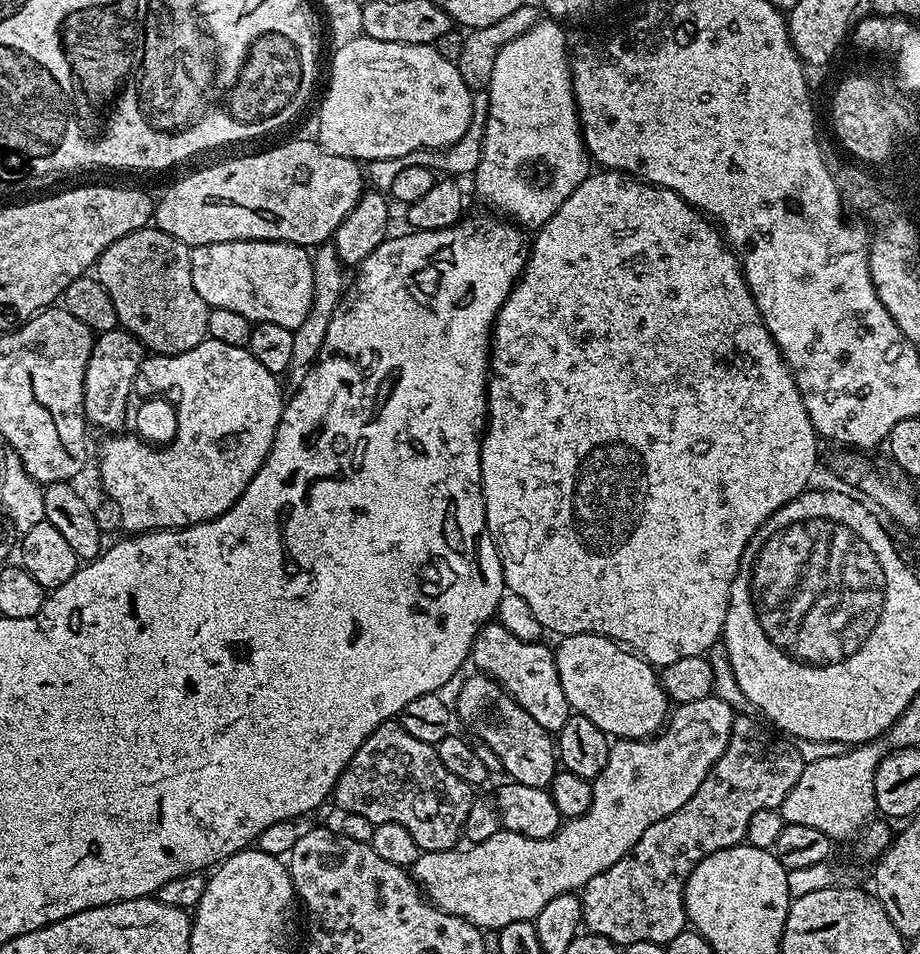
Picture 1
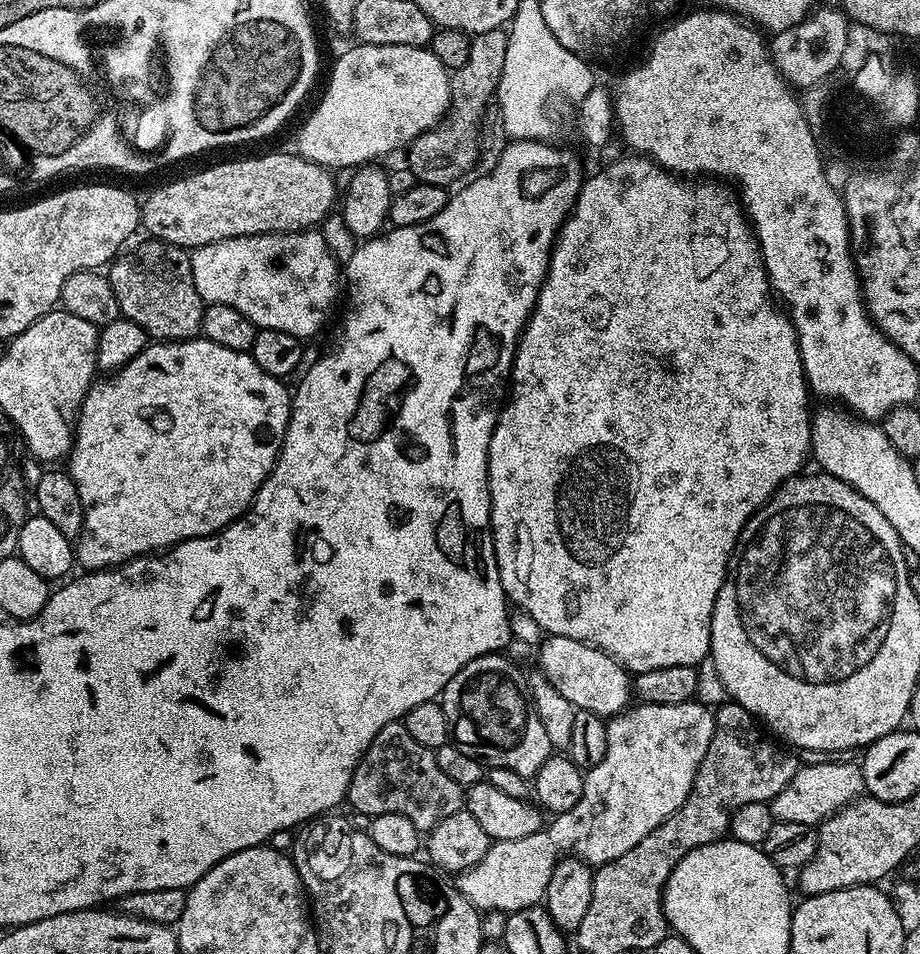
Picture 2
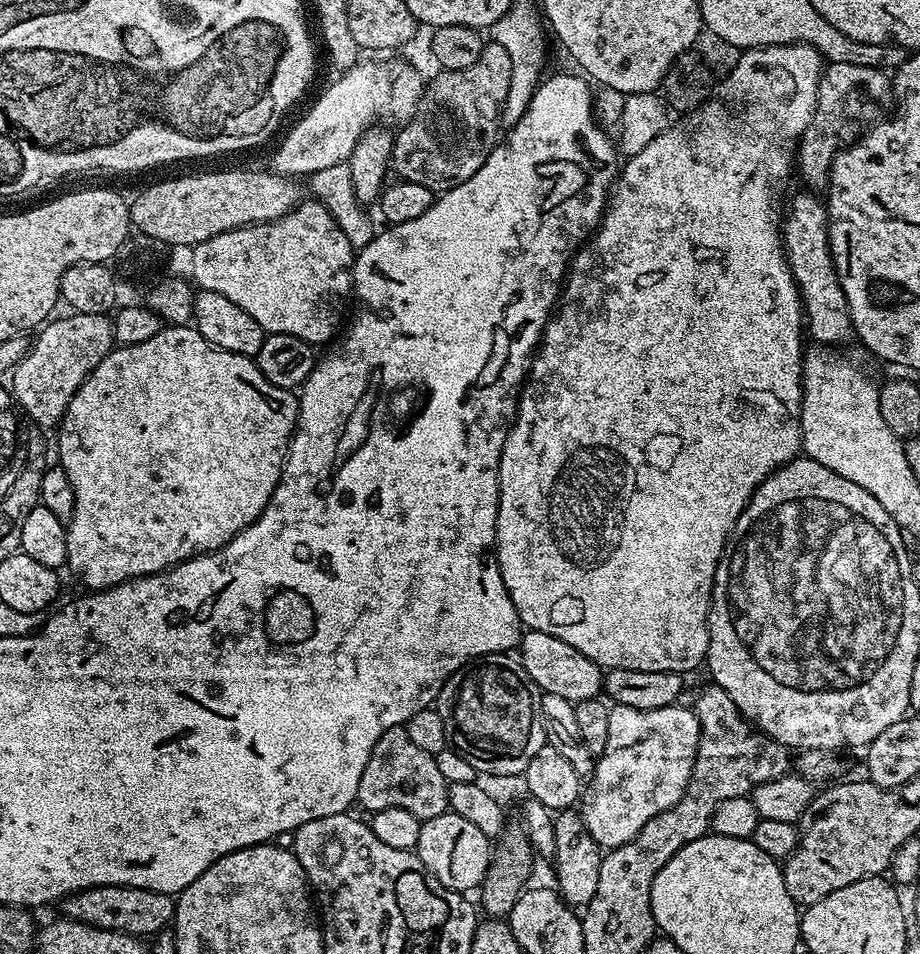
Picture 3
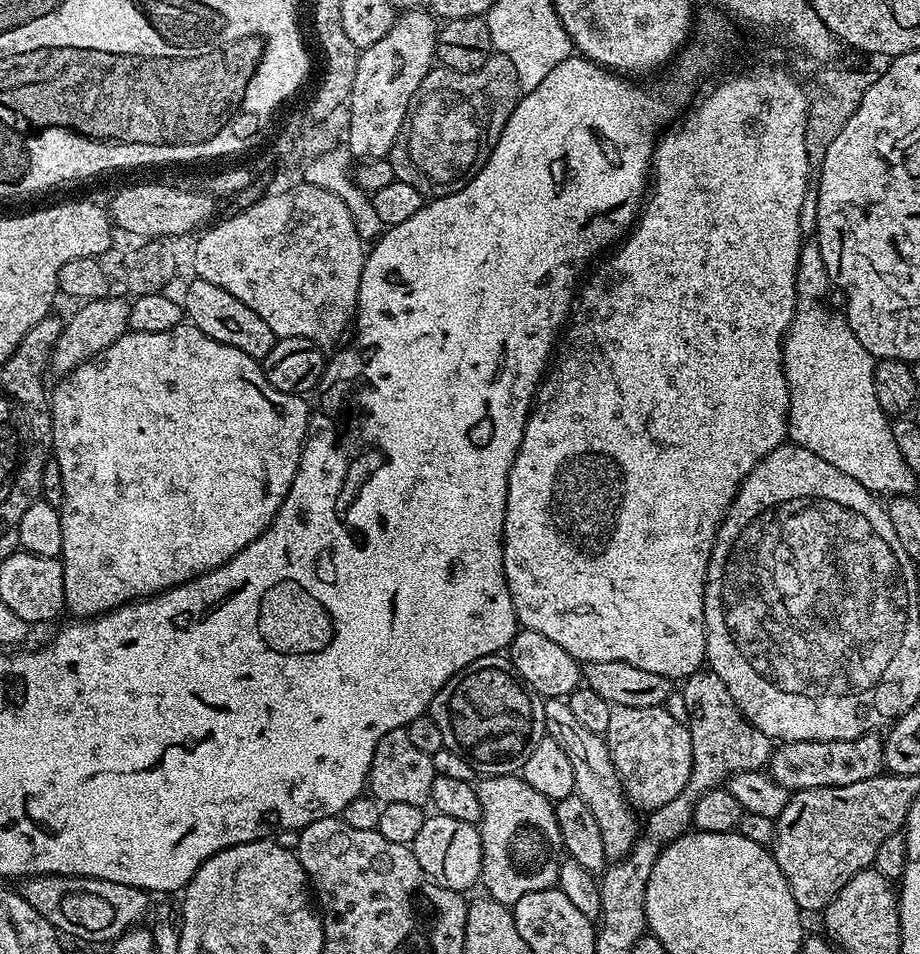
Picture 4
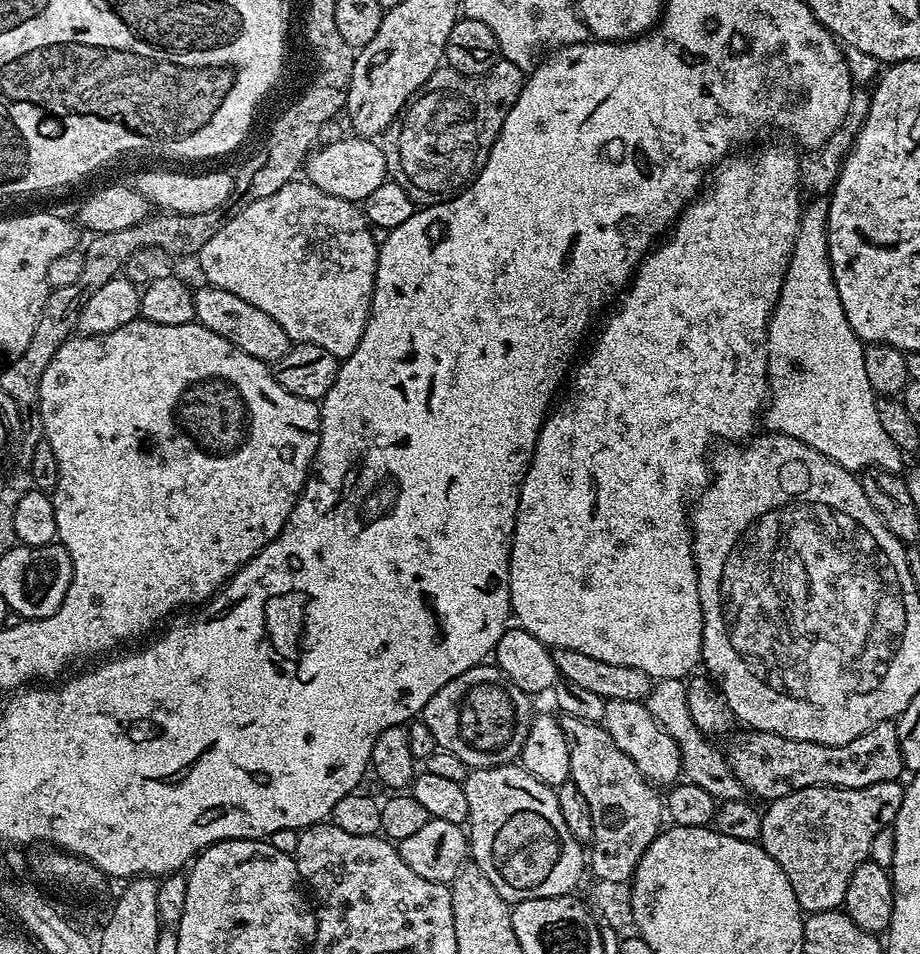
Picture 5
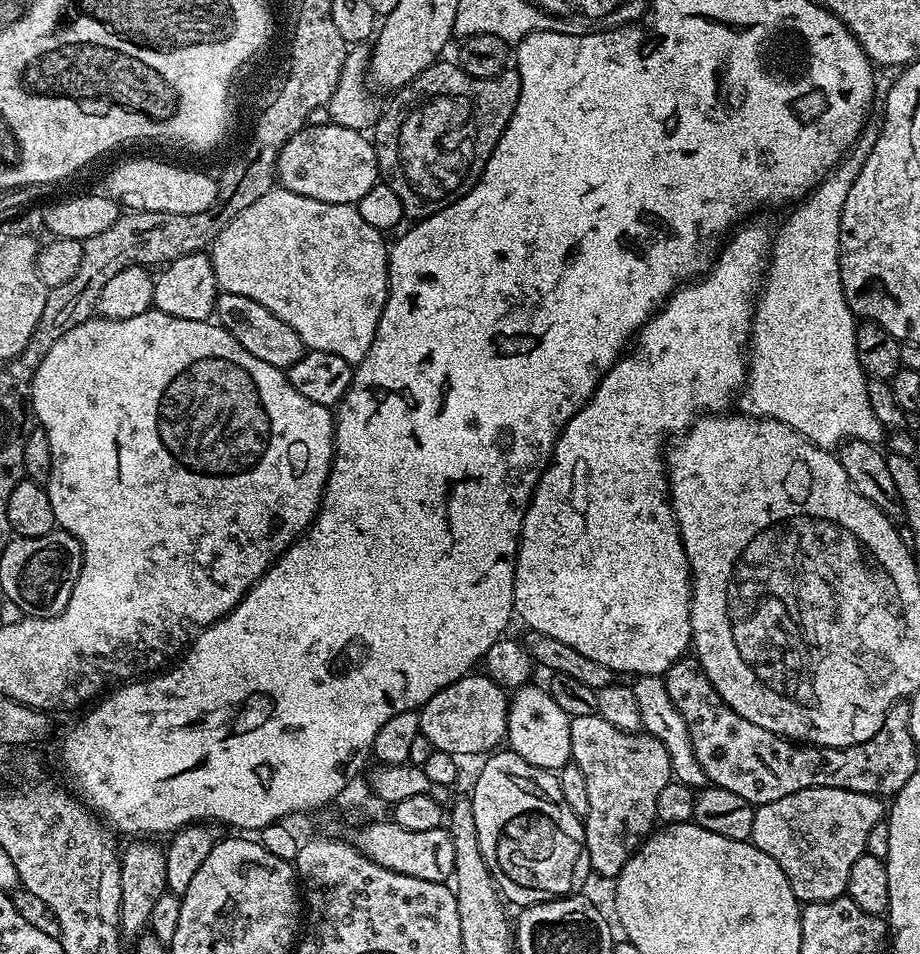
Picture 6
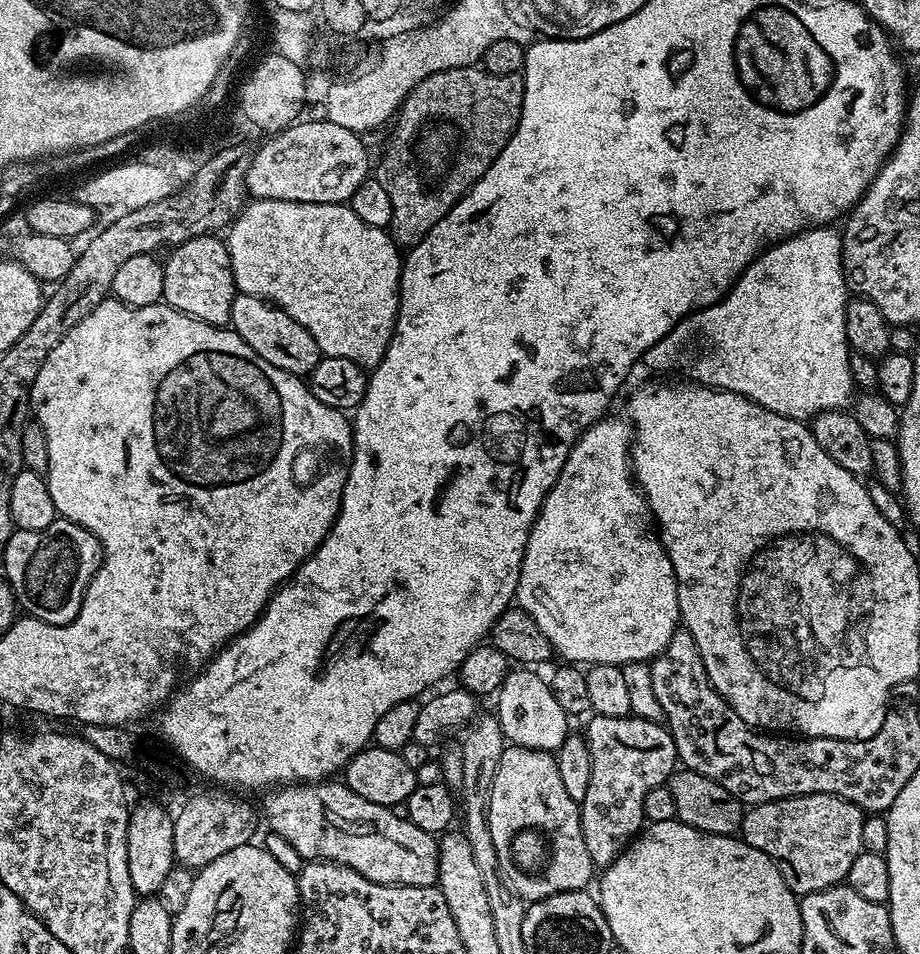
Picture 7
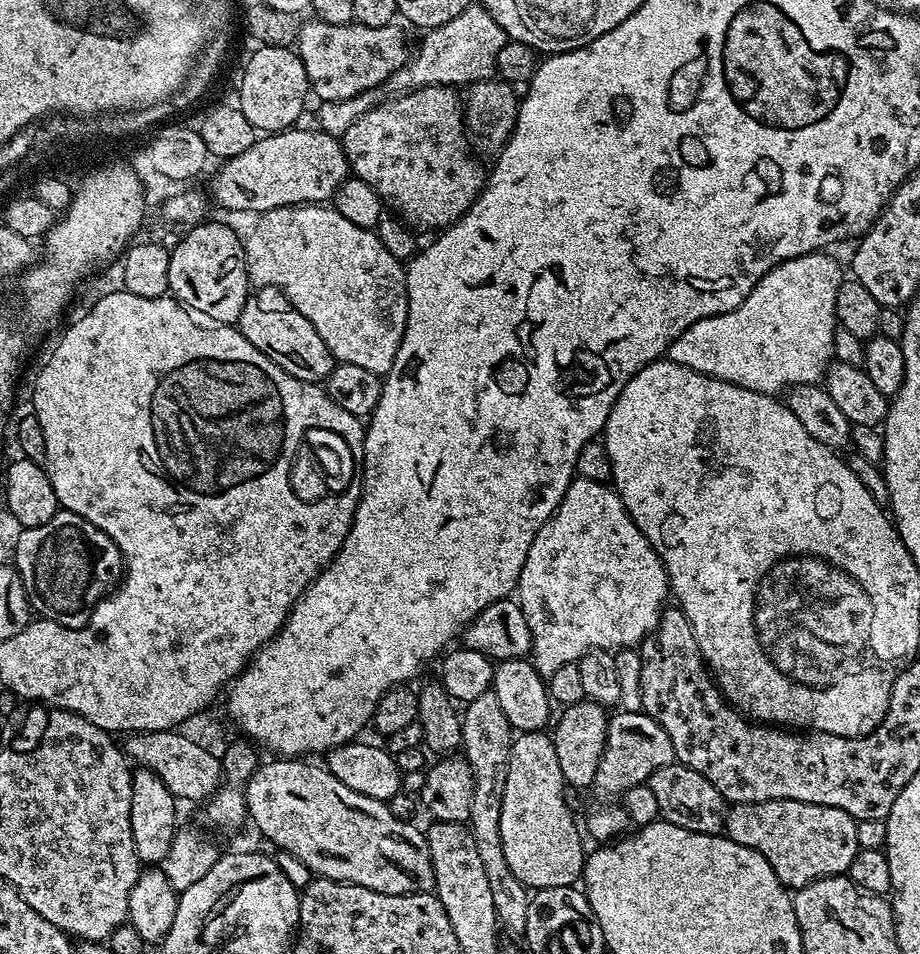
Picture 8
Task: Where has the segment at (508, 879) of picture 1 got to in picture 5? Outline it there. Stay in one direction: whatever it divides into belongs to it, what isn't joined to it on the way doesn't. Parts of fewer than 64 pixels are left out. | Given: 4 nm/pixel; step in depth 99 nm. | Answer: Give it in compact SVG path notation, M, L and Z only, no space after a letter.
M605 700L602 727L608 731L610 738L614 738L618 750L629 756L634 766L638 766L638 770L642 770L642 774L654 786L671 786L681 779L678 746L674 738L670 738L670 734L666 734L662 726L658 726L654 714L650 714L647 703L638 700Z

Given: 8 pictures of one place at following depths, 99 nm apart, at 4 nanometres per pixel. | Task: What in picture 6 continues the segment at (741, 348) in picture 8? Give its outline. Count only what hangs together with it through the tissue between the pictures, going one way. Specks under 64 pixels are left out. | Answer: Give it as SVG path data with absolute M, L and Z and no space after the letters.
M849 155L847 159L843 161L835 170L828 173L827 176L824 177L823 180L820 181L819 184L816 185L815 188L812 189L811 192L808 193L807 196L803 197L802 202L797 203L795 205L796 208L792 213L789 214L788 217L784 220L784 225L781 226L780 232L778 228L778 235L773 239L772 246L770 249L770 255L766 260L766 271L762 276L762 287L759 289L758 295L754 300L754 307L752 309L752 331L750 333L750 351L746 356L746 379L744 381L744 386L742 391L738 396L738 404L740 400L740 408L739 411L746 416L761 416L762 418L766 418L767 420L777 420L778 422L782 422L786 426L790 426L790 430L794 430L798 434L802 434L805 438L811 442L811 444L817 444L819 448L826 448L829 450L836 450L844 444L845 441L851 440L861 440L862 442L868 442L870 444L879 445L885 439L886 429L878 422L878 418L874 418L874 410L870 410L870 398L866 398L866 386L869 381L869 377L864 375L864 371L862 370L862 366L858 362L858 350L856 349L856 325L858 323L857 317L853 316L852 311L850 310L850 306L846 302L846 298L844 297L844 287L842 286L842 282L840 281L840 219L842 218L842 206L846 206L846 194L850 194L850 186L852 185L852 178L856 175L860 170L860 166L862 163L861 157L858 155L852 156Z

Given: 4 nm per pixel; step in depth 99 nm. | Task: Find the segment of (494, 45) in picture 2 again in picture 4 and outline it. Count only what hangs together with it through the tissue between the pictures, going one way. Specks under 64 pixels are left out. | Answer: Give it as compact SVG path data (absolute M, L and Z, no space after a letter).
M493 54L477 72L433 67L418 86L414 107L392 147L395 179L414 186L426 198L462 190L486 166L521 95L514 62L499 54Z

